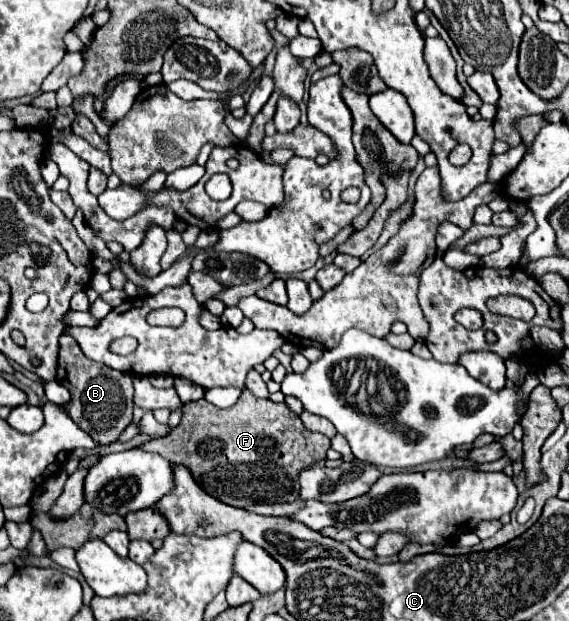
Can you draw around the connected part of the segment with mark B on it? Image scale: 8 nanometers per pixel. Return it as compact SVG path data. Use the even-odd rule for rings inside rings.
M63 335L59 339L59 367L57 367L57 381L67 387L71 391L71 401L69 405L69 415L73 417L73 421L85 429L93 439L97 439L97 443L101 445L109 445L113 443L121 431L131 423L131 415L133 415L133 375L131 373L123 373L123 371L115 371L111 367L105 367L97 361L91 361L83 355L83 351L79 349L77 341L71 339L69 335Z

